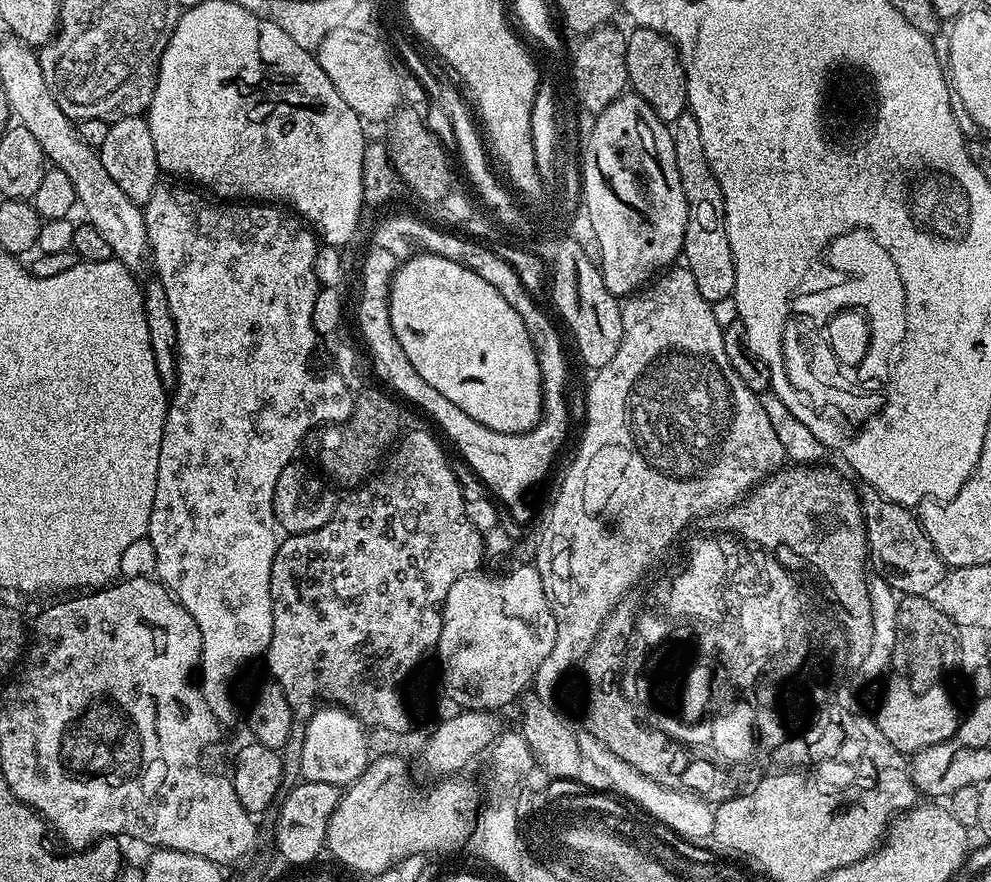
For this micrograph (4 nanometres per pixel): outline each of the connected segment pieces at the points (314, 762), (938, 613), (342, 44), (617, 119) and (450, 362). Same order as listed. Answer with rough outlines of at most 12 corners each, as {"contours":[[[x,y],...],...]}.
{"contours":[[[317,711],[303,725],[300,776],[347,786],[370,763],[357,716]],[[925,596],[899,599],[891,669],[914,694],[942,680],[962,630]],[[336,27],[316,47],[363,121],[392,115],[403,67],[373,31]],[[625,91],[595,113],[582,208],[611,296],[683,253],[671,127]],[[407,257],[389,290],[410,366],[474,422],[544,411],[522,318],[466,266]]]}

